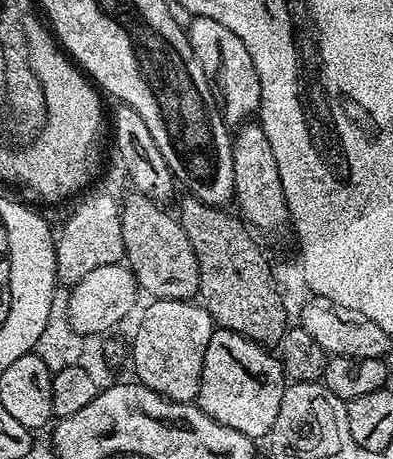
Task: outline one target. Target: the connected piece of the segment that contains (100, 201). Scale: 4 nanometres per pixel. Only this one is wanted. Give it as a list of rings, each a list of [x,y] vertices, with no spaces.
[[[92,194],[85,196],[90,198],[82,197],[76,203],[78,206],[74,208],[73,215],[66,220],[61,234],[59,230],[55,238],[57,281],[65,288],[72,288],[79,280],[83,280],[83,276],[87,276],[87,272],[104,266],[116,266],[125,257],[119,202],[109,194]]]

